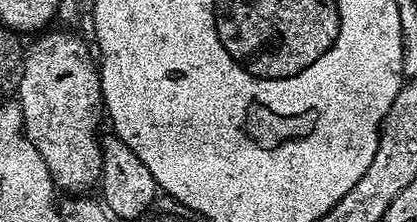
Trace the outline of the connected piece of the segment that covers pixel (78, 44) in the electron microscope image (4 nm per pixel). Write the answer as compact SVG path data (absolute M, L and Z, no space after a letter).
M73 31L49 32L42 32L36 38L38 41L24 50L24 60L19 68L21 82L16 94L21 106L21 122L25 124L27 139L35 151L43 155L54 186L58 190L66 189L66 194L81 195L92 185L94 188L101 179L101 142L97 133L97 116L103 113L101 74L94 50L85 46L83 38L76 37Z

